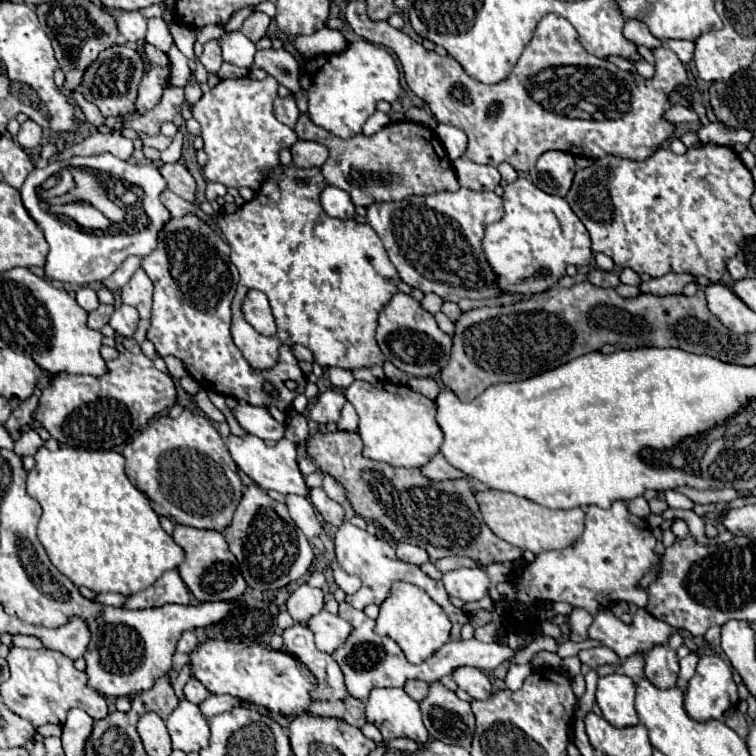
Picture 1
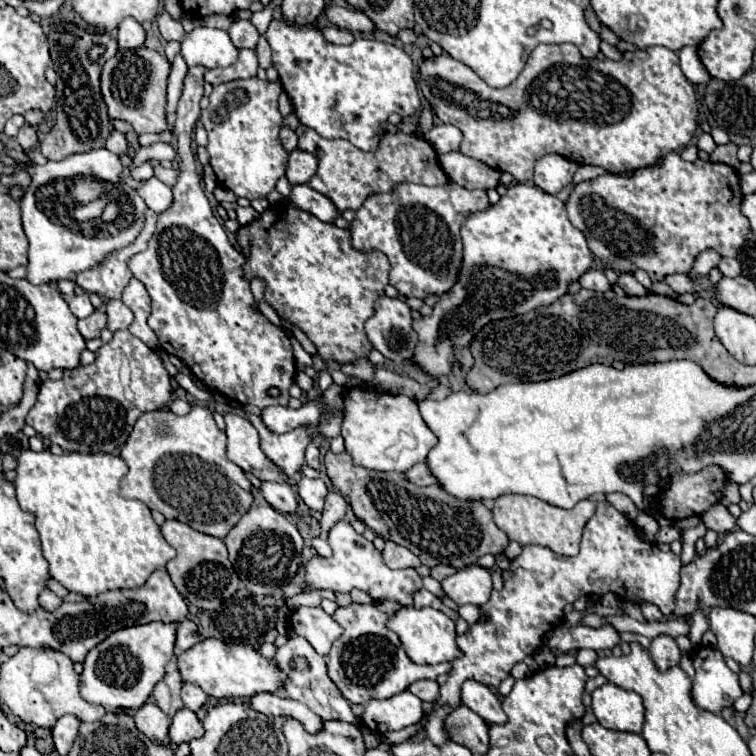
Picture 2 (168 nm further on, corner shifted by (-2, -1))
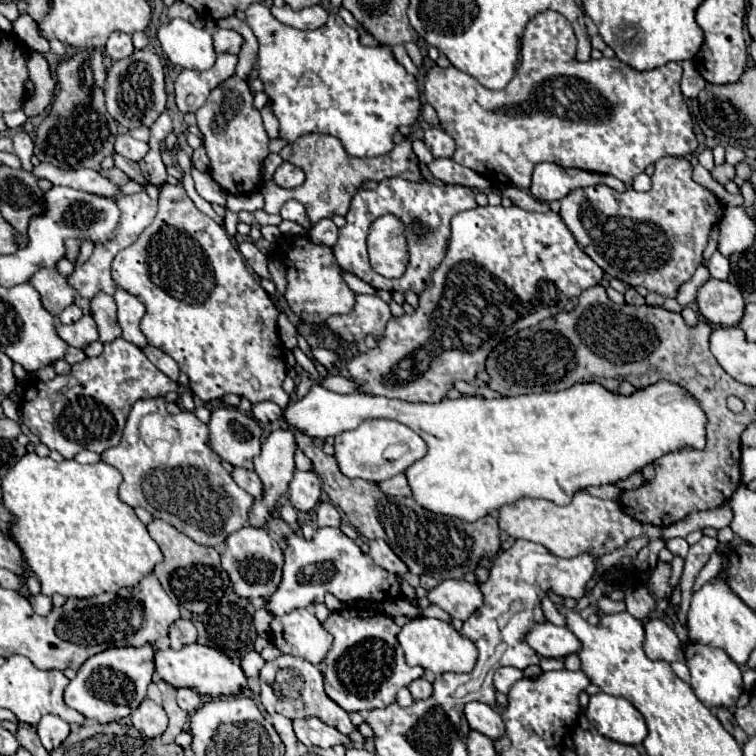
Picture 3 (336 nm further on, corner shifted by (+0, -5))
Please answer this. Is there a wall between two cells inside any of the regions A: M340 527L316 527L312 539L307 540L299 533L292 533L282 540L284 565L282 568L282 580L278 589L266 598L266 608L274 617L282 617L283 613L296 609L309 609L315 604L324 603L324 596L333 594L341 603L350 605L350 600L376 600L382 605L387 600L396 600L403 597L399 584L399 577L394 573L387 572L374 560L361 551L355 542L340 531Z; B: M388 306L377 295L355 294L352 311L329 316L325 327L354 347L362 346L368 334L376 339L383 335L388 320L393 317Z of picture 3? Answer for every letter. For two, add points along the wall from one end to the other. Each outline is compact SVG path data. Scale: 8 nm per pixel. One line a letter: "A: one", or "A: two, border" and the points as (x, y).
A: one
B: one

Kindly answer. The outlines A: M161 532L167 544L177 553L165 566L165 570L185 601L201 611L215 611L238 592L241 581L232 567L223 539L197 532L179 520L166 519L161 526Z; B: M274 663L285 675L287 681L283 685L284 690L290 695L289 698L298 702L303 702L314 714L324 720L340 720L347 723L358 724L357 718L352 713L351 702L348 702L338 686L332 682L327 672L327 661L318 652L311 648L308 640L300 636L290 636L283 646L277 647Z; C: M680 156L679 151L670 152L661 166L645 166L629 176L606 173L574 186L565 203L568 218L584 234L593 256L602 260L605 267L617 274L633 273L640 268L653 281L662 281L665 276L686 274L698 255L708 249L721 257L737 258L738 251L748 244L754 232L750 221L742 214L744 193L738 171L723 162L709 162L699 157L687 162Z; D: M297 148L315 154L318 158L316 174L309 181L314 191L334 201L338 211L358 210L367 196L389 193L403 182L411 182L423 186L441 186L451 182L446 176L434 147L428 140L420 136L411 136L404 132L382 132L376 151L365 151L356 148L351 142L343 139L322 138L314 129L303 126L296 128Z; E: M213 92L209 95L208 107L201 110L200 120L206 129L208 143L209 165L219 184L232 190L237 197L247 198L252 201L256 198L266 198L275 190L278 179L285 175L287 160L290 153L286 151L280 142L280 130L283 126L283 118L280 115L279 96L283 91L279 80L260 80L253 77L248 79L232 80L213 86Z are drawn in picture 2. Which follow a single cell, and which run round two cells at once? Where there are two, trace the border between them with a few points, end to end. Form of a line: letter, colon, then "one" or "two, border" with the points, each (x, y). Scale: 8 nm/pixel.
A: one
B: one
C: one
D: one
E: one

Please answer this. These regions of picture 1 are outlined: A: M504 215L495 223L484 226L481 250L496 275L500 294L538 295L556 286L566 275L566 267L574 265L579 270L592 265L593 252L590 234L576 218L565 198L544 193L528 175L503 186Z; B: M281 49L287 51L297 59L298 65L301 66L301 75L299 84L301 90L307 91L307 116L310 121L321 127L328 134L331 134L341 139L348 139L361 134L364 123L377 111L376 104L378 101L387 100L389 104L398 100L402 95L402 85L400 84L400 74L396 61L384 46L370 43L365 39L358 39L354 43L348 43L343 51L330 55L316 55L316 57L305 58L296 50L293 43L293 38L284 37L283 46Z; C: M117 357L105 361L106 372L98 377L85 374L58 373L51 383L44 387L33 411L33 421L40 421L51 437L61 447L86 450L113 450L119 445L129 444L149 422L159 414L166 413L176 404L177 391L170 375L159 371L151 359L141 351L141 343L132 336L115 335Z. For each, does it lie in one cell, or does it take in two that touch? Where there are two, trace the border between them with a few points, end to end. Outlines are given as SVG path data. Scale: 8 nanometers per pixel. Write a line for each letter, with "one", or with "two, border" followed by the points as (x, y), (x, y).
A: one
B: one
C: one

